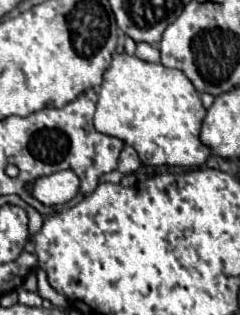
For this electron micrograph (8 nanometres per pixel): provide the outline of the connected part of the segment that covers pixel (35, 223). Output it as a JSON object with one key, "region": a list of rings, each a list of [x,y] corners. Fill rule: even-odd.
{"region":[[[23,205],[23,209],[25,209],[27,215],[29,215],[29,229],[31,229],[33,233],[37,233],[37,231],[41,229],[41,225],[43,225],[43,217],[41,217],[41,213],[35,211],[31,205]]]}

